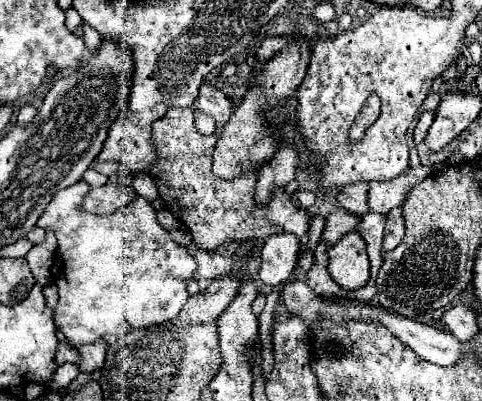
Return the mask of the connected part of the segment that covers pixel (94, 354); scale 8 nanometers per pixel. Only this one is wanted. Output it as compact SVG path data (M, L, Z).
M99 340L95 344L85 344L85 346L79 346L77 348L79 354L81 354L81 362L79 362L79 368L81 372L93 372L95 368L101 368L103 366L103 360L105 360L105 342Z

